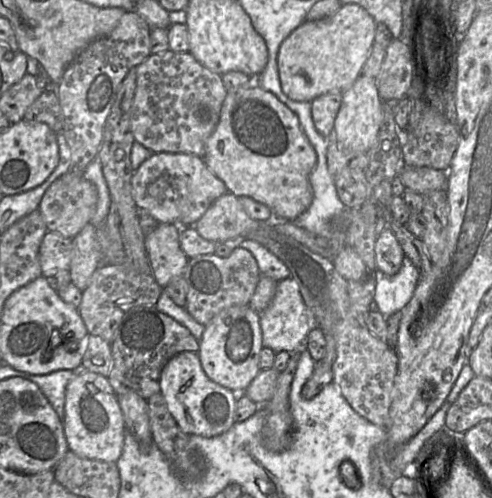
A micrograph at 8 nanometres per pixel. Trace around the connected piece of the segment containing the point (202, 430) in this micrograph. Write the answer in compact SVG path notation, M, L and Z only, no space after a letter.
M181 352L169 359L161 371L159 386L170 414L186 434L213 437L226 432L235 423L238 394L210 380L195 352Z

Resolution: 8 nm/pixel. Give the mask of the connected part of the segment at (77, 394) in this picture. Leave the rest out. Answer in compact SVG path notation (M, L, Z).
M82 369L75 372L65 394L63 428L68 449L83 458L116 463L126 433L117 395L107 377Z

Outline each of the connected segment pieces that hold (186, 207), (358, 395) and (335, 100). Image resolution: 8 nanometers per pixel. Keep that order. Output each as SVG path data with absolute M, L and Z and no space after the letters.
M152 153L133 173L132 191L138 208L157 223L194 226L212 203L227 191L203 158L184 153Z
M262 226L245 237L264 246L289 270L298 285L306 308L312 313L314 323L324 334L331 335L336 343L336 357L331 366L332 382L339 385L341 393L353 410L372 424L387 428L398 357L394 348L369 332L365 320L353 317L348 294L348 282L337 272L332 260L313 253L307 247L273 226Z
M329 92L311 102L312 120L317 131L328 138L332 135L334 122L342 101L342 92Z

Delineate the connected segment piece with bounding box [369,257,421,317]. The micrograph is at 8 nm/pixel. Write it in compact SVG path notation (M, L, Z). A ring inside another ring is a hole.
M404 258L400 270L394 275L386 275L379 269L369 271L375 283L373 304L385 317L402 312L410 302L420 280L421 273L408 258Z

